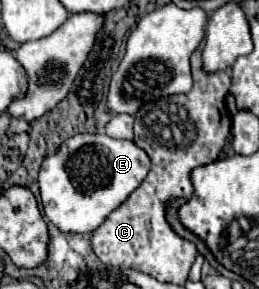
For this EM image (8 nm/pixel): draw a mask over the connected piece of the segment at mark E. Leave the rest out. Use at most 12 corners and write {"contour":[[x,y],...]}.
{"contour":[[68,137],[44,157],[46,219],[92,233],[150,171],[132,141]]}

